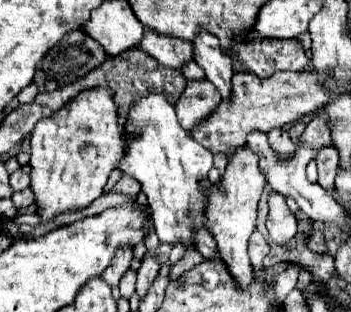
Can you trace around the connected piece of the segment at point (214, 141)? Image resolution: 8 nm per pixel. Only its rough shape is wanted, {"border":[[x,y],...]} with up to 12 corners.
{"border":[[313,71],[233,75],[233,101],[193,129],[211,153],[249,129],[313,115],[329,95]]}

